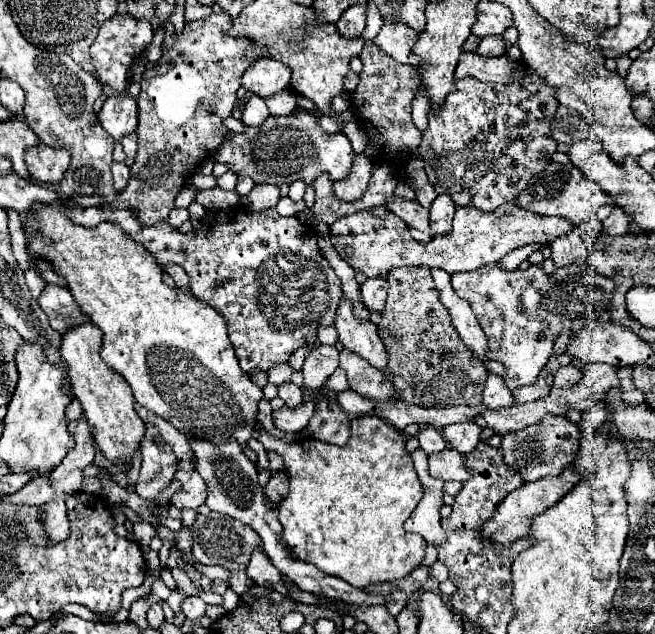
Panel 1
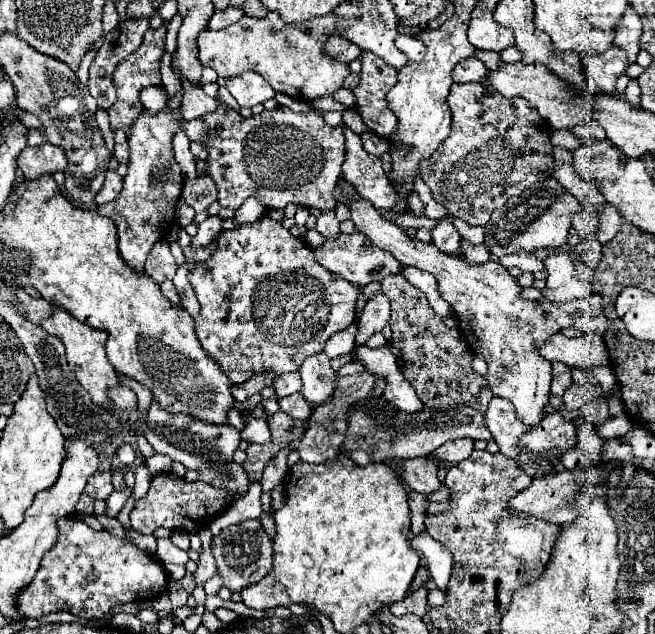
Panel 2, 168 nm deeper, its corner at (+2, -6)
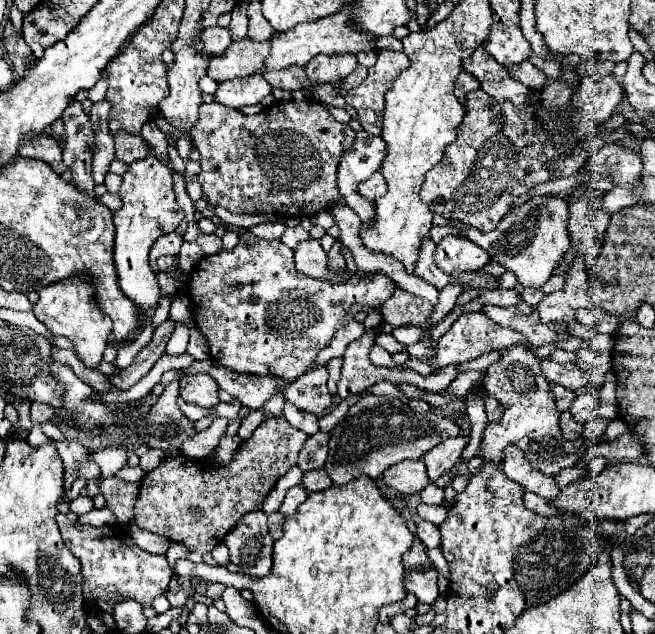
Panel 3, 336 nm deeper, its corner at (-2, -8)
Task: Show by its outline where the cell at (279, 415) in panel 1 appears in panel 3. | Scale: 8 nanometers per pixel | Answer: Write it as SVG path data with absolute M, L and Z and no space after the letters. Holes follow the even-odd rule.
M266 418L254 434L238 446L230 464L206 464L186 454L164 456L140 482L134 524L152 534L166 536L170 542L180 542L190 552L210 552L244 514L262 508L274 484L296 464L306 438L304 432L292 428L284 418Z

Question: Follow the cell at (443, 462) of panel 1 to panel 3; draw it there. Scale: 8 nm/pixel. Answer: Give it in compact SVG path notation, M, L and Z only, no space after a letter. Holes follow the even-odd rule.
M422 460L398 462L382 474L382 480L386 486L394 488L400 494L416 494L416 492L424 490L428 484L426 466Z

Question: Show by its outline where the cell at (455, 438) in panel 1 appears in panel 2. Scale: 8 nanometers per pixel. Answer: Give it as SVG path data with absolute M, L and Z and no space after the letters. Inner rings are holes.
M462 438L462 440L452 440L444 442L442 446L436 448L436 458L444 462L462 462L466 460L474 450L474 440L472 438Z

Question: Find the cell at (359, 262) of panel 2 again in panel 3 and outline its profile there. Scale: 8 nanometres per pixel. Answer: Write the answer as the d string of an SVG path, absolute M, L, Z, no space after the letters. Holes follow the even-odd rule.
M304 240L294 248L294 264L296 270L318 280L330 280L330 282L348 282L356 280L356 276L350 276L348 272L344 274L328 274L326 266L326 252L322 250L320 242L316 240Z

